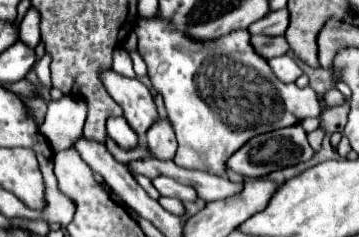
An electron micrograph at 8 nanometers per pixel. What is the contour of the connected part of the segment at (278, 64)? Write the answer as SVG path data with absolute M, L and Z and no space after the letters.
M278 56L268 60L268 64L272 66L274 74L282 80L282 82L296 82L302 76L300 66L290 58L290 56Z

